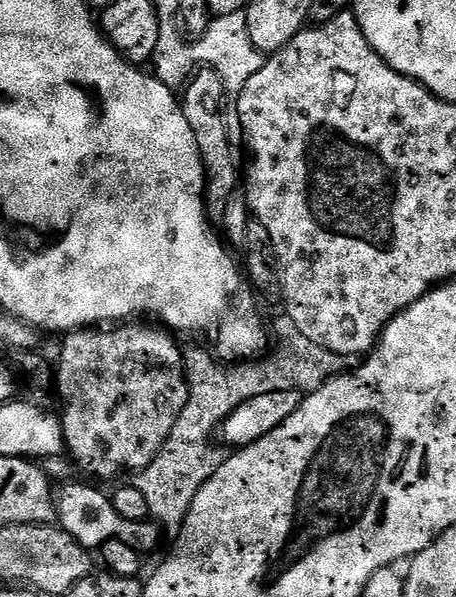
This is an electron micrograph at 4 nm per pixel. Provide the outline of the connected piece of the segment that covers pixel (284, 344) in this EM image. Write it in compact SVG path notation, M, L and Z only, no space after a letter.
M285 312L279 313L274 326L272 322L272 334L278 337L278 351L274 355L242 360L237 364L227 364L209 349L201 350L198 346L185 351L186 382L190 386L190 395L184 404L184 412L180 412L156 460L141 470L132 482L136 489L144 492L144 500L148 500L150 518L167 531L174 532L181 527L192 500L196 500L196 492L200 492L200 488L204 488L206 481L222 466L224 454L214 447L210 437L213 434L215 437L222 422L236 412L240 404L252 400L252 396L263 396L264 392L277 390L305 396L319 390L334 375L347 373L347 359L343 355L334 354L321 344L312 344L312 340L296 328Z

